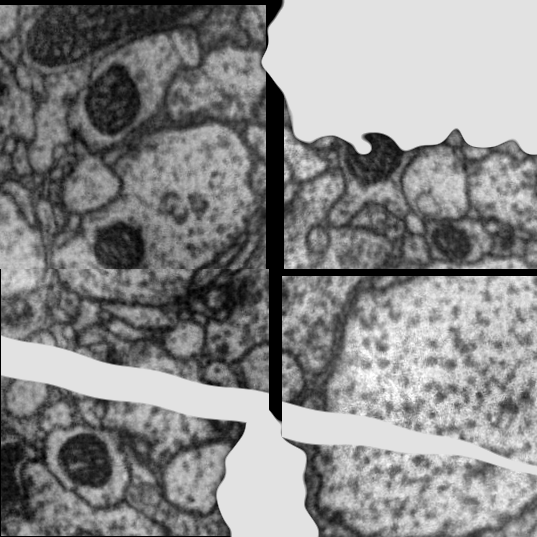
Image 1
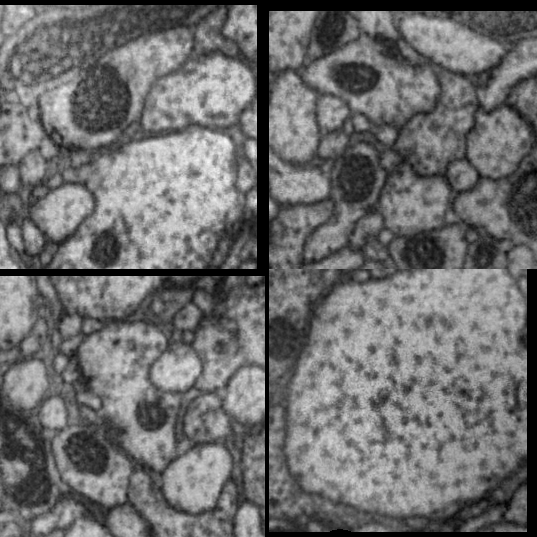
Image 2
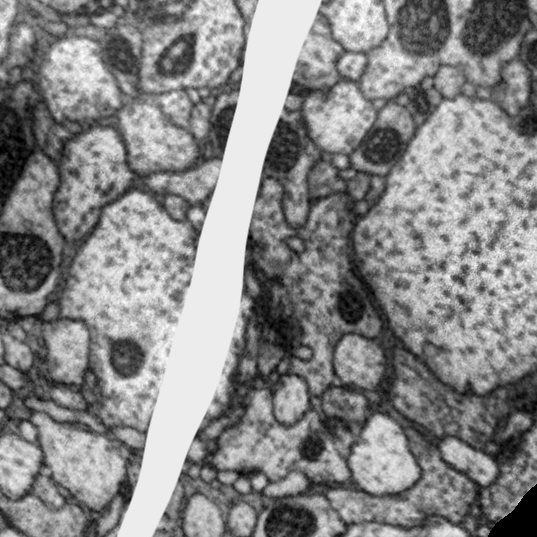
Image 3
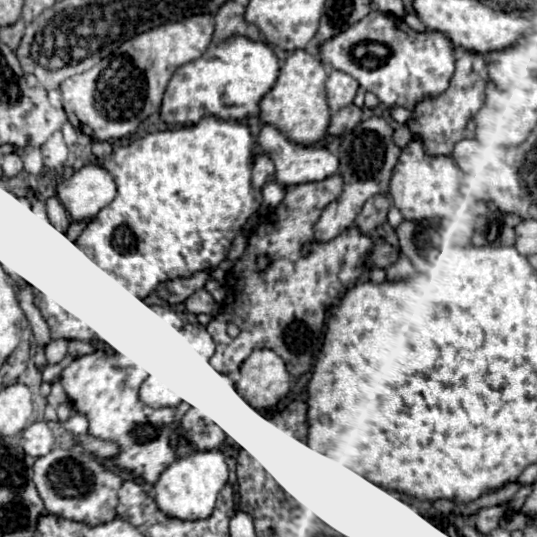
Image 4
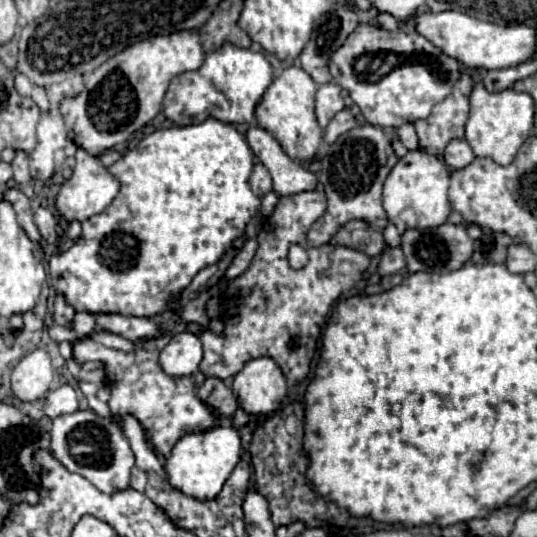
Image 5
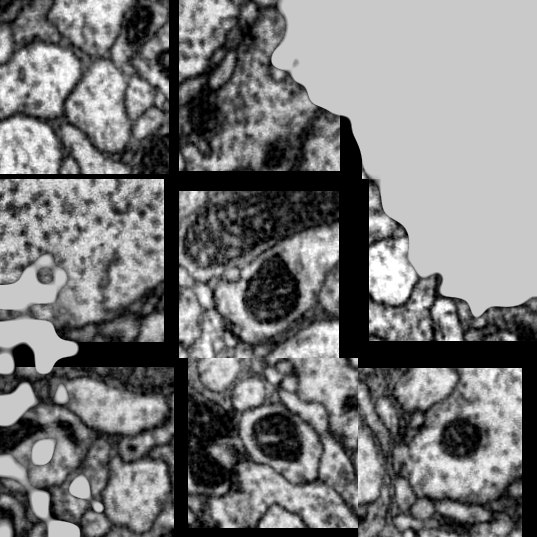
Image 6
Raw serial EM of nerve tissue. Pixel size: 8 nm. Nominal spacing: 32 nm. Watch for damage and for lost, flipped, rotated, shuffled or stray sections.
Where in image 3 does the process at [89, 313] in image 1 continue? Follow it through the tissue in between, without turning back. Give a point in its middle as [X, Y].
[197, 448]

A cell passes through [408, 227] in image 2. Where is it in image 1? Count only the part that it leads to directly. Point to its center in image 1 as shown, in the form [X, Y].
[439, 173]

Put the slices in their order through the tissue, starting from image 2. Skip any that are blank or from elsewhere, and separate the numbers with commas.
2, 4, 3, 6, 5, 1

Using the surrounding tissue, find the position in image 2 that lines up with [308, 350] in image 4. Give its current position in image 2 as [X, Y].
[291, 351]

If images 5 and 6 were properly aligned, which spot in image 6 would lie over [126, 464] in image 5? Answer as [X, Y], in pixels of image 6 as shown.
[314, 455]

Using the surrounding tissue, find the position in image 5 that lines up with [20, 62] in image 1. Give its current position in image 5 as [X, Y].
[19, 69]

